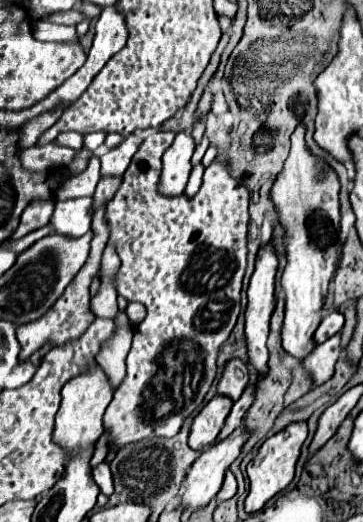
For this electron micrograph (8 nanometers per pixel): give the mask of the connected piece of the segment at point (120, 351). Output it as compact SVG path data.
M116 324L112 336L102 344L100 352L96 354L96 362L108 374L114 388L118 388L120 380L124 378L124 372L126 372L124 360L126 360L126 354L130 350L132 334L134 334L134 330L130 326Z

